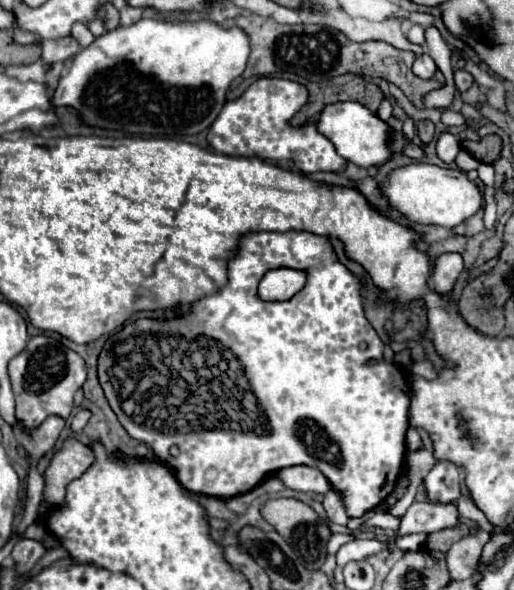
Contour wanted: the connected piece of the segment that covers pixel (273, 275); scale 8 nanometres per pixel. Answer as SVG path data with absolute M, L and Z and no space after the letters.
M269 269L259 281L257 293L263 301L289 301L307 283L307 273L303 269Z

